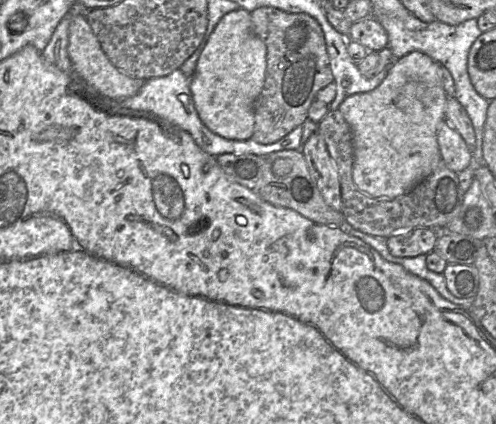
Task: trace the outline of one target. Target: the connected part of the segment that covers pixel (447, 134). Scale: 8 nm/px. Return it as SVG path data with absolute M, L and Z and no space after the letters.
M446 119L439 124L437 141L441 158L450 170L459 173L474 166L470 148Z

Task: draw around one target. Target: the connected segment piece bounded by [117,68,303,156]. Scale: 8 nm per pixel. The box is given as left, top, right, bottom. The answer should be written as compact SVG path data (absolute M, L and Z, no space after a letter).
M178 68L166 76L147 79L137 94L123 100L117 100L117 102L122 107L134 110L131 112L131 116L144 117L154 120L160 125L174 125L185 130L203 151L213 156L224 153L265 156L272 152L301 147L303 125L297 126L285 137L272 144L260 144L251 138L248 140L230 140L213 133L204 125L196 111L189 83L190 78Z

